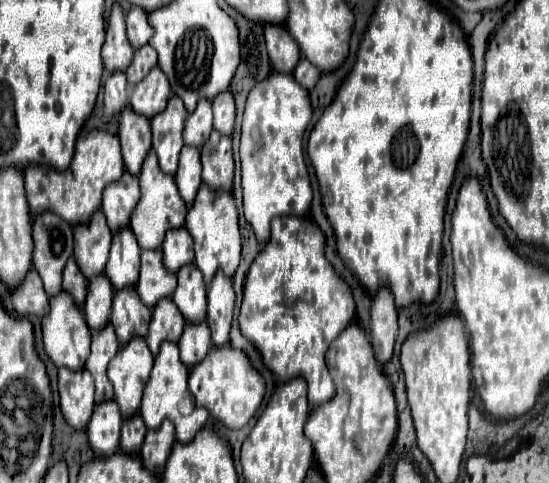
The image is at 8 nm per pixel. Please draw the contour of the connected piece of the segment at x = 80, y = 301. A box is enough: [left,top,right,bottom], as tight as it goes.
[62,257,86,307]

